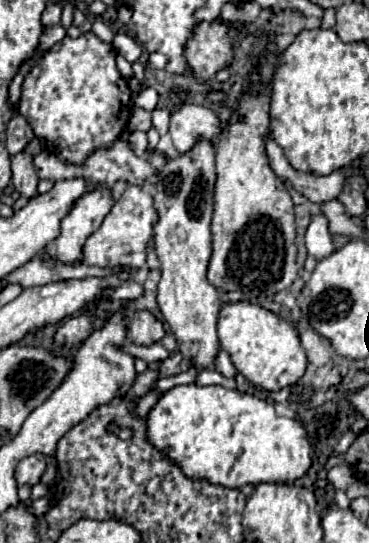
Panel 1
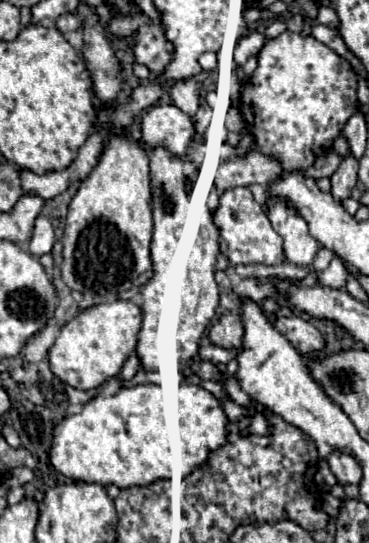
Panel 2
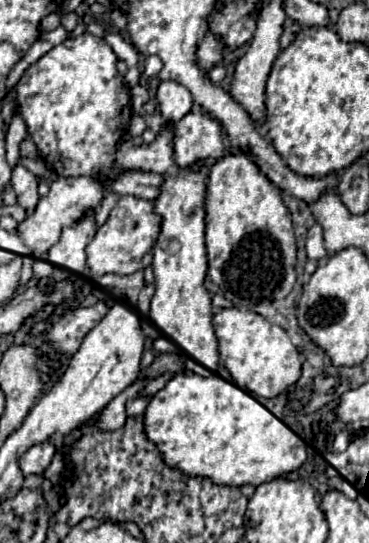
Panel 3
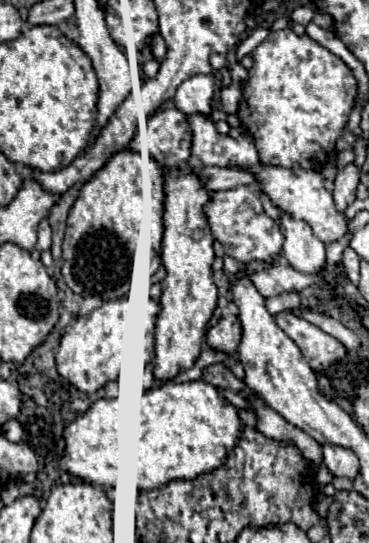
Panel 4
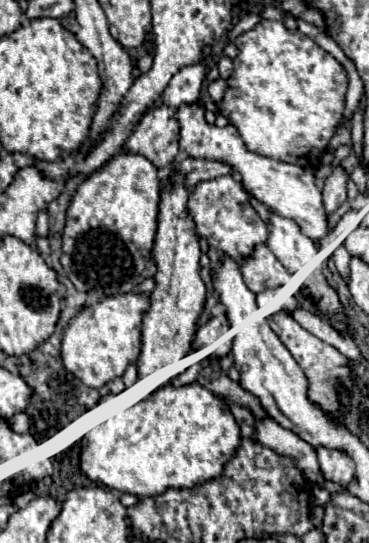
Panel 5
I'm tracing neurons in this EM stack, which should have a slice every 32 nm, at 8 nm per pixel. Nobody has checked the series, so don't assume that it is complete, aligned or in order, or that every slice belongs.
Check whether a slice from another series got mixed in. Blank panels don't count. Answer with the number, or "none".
none

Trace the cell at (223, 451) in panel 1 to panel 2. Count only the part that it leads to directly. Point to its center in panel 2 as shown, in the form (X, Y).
(153, 432)

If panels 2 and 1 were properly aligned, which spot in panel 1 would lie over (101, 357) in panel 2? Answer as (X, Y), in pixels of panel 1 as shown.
(255, 358)

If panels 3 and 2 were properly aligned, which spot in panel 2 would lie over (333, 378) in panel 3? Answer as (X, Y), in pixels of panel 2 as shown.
(16, 370)

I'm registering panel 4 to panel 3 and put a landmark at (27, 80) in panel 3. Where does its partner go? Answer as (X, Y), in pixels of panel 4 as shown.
(345, 75)

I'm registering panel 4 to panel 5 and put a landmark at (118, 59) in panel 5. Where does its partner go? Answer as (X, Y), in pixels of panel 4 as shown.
(118, 63)

